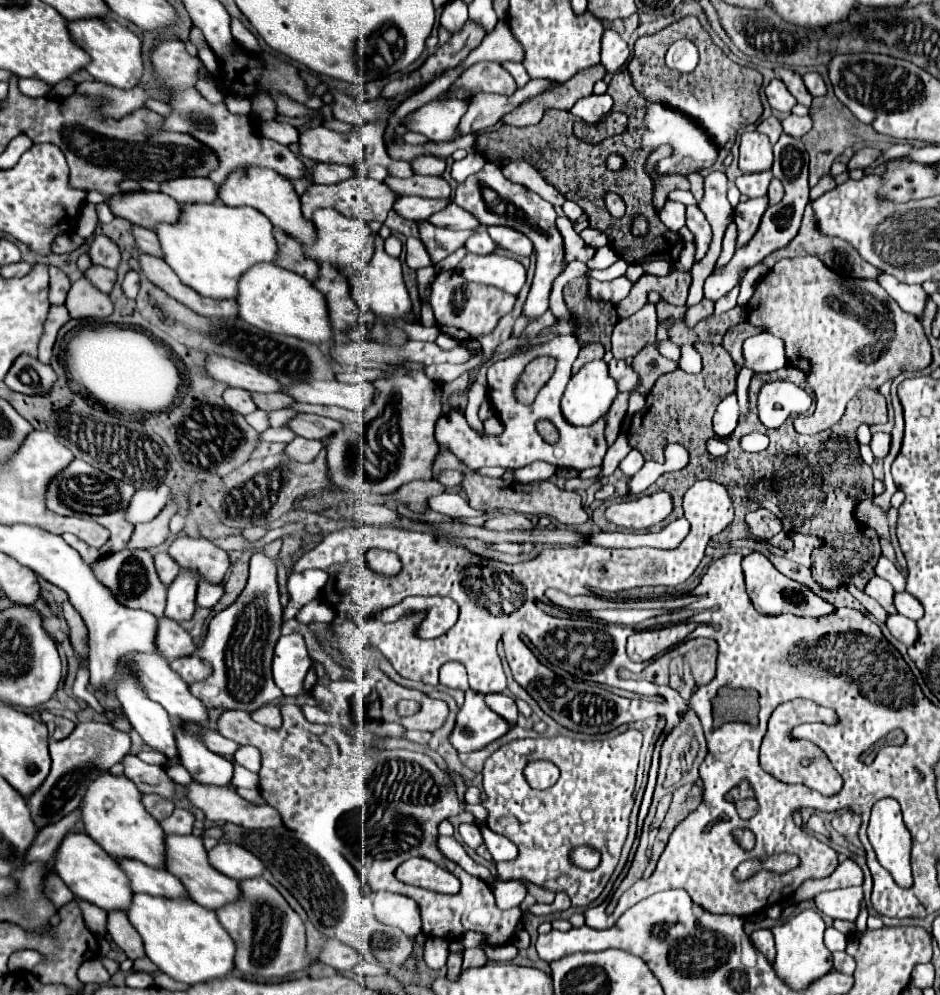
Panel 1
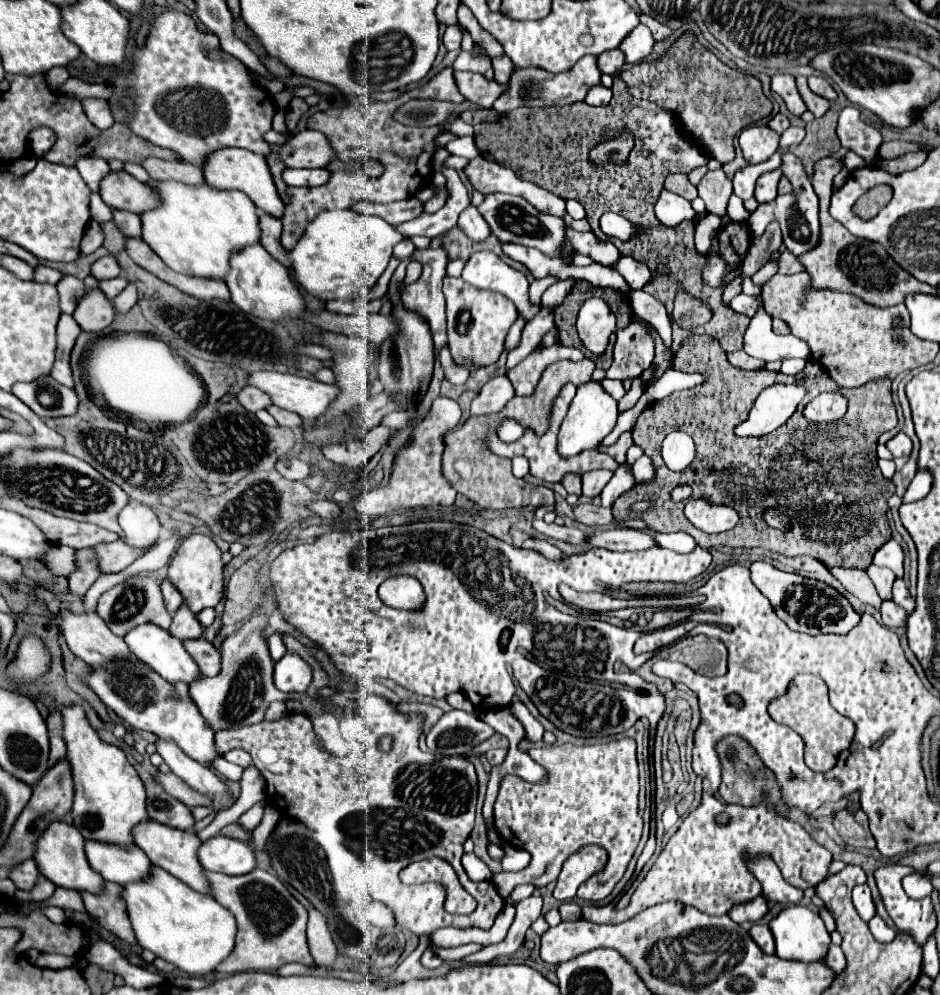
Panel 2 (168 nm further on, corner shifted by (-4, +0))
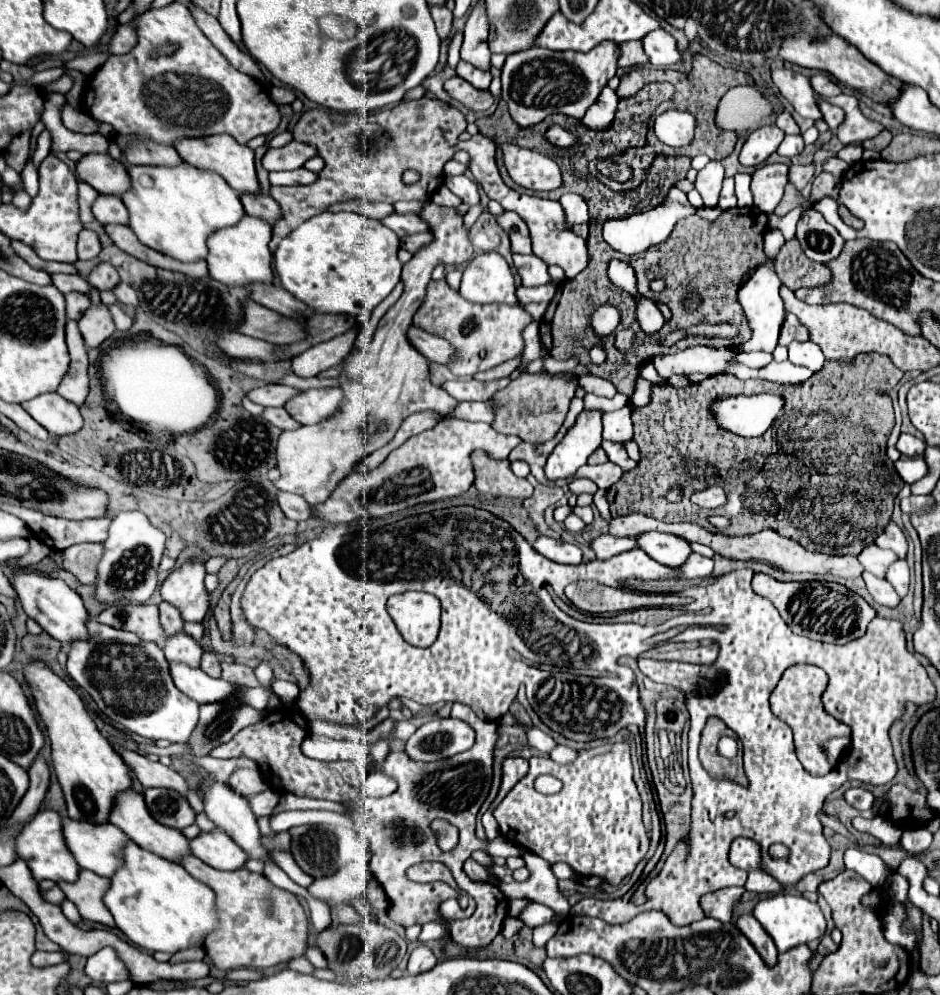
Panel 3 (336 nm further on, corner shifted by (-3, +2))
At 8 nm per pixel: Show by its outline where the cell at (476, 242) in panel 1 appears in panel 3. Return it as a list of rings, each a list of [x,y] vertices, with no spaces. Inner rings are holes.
[[[445,176],[445,186],[457,194],[465,204],[479,204],[479,186],[467,176]]]

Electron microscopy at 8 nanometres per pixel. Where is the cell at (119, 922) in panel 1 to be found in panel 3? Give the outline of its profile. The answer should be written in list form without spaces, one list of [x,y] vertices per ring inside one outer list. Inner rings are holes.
[[[81,870],[75,882],[59,882],[57,886],[79,908],[83,920],[99,922],[105,926],[115,926],[113,916],[103,904],[103,894],[109,888],[109,878],[103,878],[89,870]]]

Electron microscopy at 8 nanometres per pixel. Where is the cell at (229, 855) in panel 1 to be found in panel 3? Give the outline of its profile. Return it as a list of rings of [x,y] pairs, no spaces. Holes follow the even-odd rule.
[[[223,830],[199,834],[197,838],[189,840],[189,850],[193,856],[217,870],[239,870],[247,862],[245,850],[237,846]]]

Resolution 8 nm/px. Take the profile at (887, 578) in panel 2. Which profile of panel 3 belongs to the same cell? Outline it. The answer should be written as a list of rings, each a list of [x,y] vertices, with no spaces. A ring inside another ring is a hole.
[[[875,544],[867,546],[861,554],[859,554],[859,562],[863,564],[863,568],[879,578],[885,576],[887,568],[897,560],[897,556],[893,554],[893,550],[883,550]]]

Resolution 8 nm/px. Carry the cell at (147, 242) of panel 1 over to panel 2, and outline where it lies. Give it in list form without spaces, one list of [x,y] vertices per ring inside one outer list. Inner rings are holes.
[[[114,210],[114,222],[124,236],[128,236],[128,238],[140,238],[142,236],[142,222],[140,222],[138,214]]]

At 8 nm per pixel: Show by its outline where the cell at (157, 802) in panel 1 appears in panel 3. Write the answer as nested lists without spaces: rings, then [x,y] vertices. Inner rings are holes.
[[[147,788],[145,802],[151,816],[169,828],[183,830],[195,822],[193,808],[183,794],[177,794],[177,790]]]

